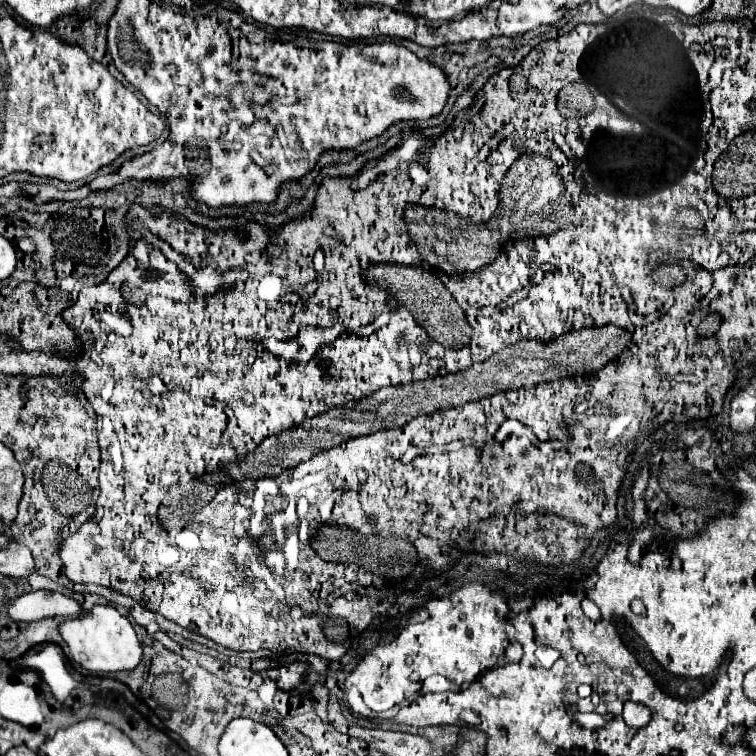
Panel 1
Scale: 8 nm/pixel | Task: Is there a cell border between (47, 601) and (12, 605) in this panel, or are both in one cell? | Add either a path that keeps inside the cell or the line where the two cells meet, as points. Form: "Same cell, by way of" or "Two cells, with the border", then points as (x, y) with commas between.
Same cell, by way of (29, 605)

